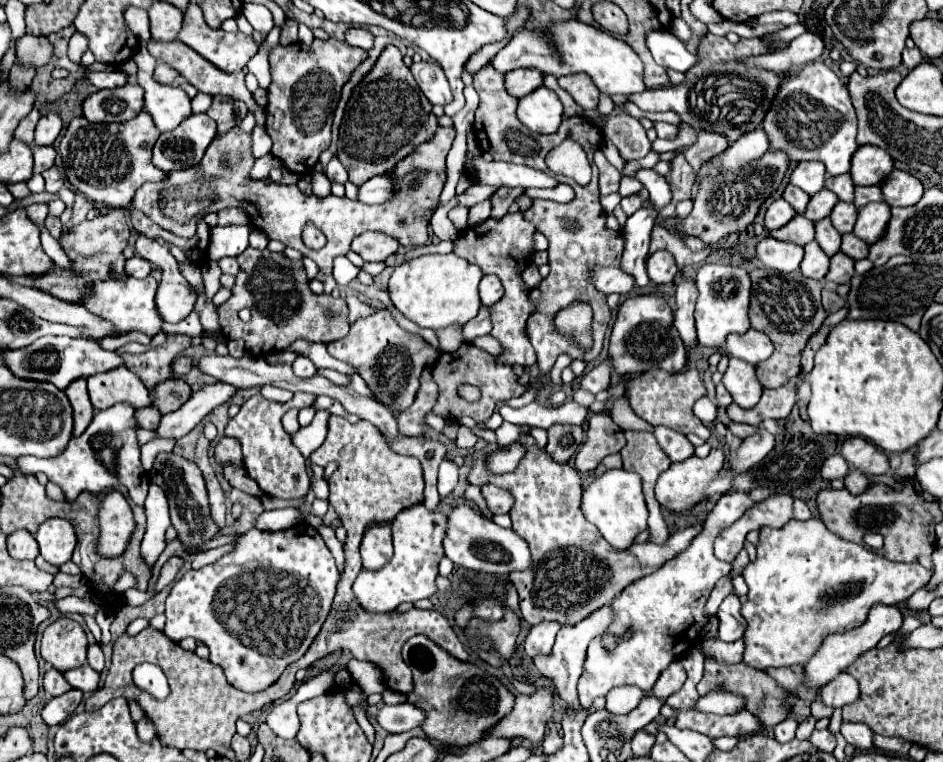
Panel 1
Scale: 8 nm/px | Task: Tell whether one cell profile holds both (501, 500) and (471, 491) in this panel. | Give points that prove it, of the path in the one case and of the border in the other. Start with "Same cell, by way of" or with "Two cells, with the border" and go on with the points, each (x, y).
Two cells, with the border (481, 487), (481, 493), (484, 495), (488, 508), (490, 509), (490, 512), (493, 515)

